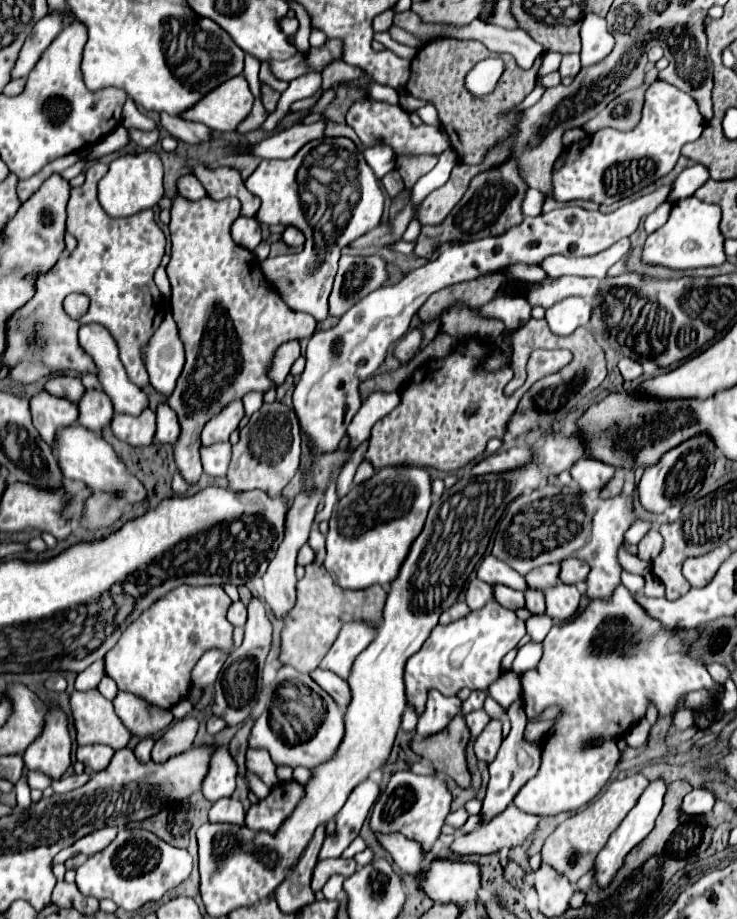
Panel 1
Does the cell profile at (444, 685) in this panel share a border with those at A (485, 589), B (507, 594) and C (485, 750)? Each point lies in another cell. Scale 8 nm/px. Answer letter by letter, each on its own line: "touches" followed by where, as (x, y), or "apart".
A: touches (482, 606)
B: touches (503, 607)
C: apart

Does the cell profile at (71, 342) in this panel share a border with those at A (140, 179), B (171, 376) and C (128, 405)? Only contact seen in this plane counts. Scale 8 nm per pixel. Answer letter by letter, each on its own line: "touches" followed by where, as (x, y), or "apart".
A: touches (102, 206)
B: touches (142, 358)
C: touches (117, 348)

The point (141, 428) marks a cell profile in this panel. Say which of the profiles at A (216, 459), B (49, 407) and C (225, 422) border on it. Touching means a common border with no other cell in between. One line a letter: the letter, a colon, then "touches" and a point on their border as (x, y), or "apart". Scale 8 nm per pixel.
A: apart
B: apart
C: apart

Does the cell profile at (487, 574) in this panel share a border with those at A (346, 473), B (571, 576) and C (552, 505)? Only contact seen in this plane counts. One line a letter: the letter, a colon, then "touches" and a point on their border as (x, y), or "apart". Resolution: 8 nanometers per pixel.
A: apart
B: apart
C: touches (508, 565)

